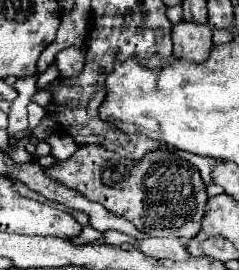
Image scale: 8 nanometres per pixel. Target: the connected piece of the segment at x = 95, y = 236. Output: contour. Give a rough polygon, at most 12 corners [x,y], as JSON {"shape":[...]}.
{"shape":[[90,224],[82,230],[82,240],[74,244],[88,244],[102,240],[102,232]]}

